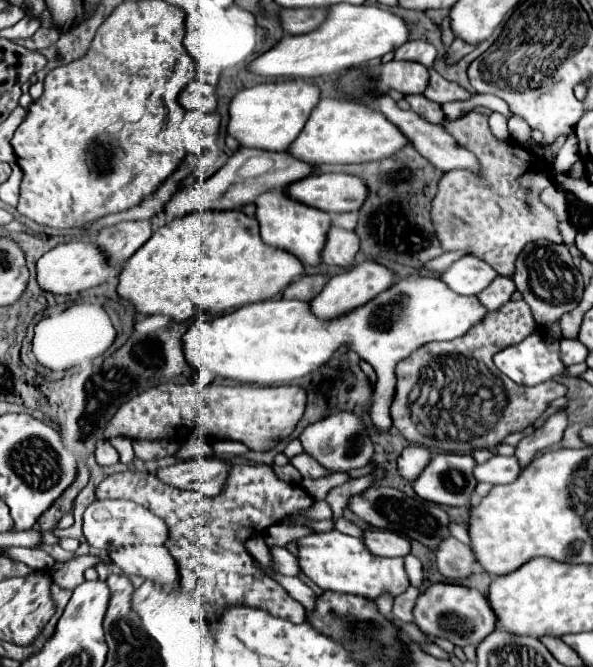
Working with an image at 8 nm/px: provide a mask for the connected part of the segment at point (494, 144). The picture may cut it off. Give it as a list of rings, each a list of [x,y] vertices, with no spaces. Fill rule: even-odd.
[[[475,111],[457,121],[447,121],[443,127],[457,143],[461,143],[461,147],[467,147],[477,155],[483,175],[475,177],[469,171],[449,171],[439,181],[431,217],[437,237],[447,251],[463,249],[469,255],[477,255],[487,261],[499,275],[511,277],[515,259],[527,243],[535,243],[539,239],[561,243],[555,215],[539,201],[539,191],[553,183],[547,179],[545,171],[535,167],[531,151],[513,145],[513,141],[495,139],[489,131],[487,115]],[[527,201],[531,201],[531,207]]]

